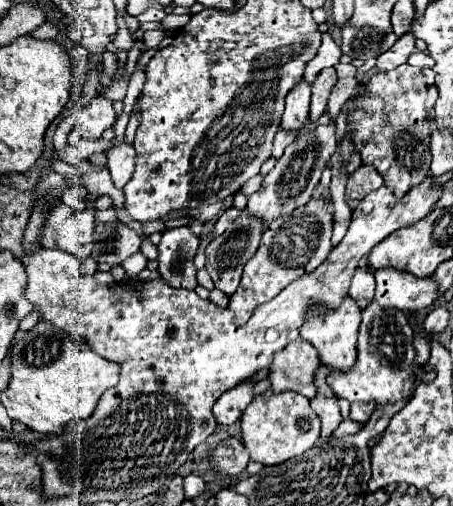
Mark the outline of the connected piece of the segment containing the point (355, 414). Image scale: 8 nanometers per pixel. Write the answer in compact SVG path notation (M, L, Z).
M365 401L365 403L353 403L351 405L351 419L353 421L369 421L371 413L375 411L375 401Z

